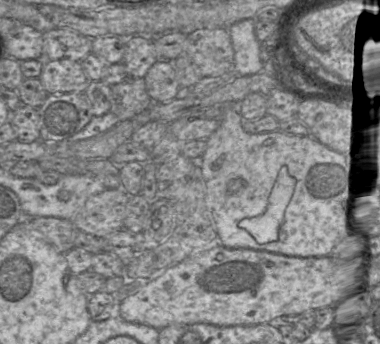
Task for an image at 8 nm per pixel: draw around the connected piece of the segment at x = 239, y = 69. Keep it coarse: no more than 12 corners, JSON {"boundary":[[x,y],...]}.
{"boundary":[[254,19],[227,28],[233,72],[262,72],[262,44]]}

